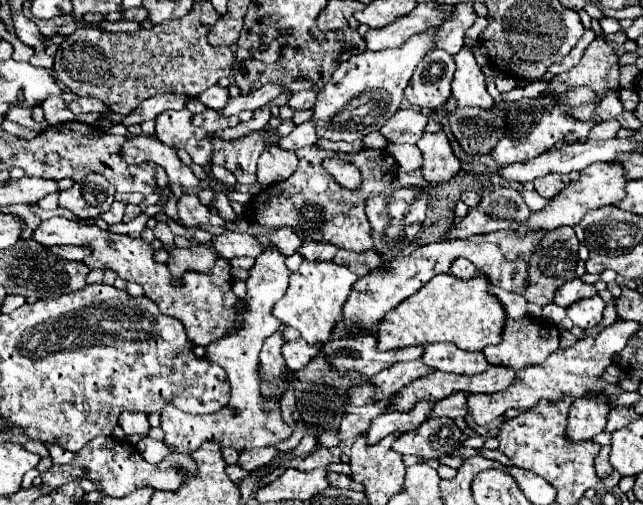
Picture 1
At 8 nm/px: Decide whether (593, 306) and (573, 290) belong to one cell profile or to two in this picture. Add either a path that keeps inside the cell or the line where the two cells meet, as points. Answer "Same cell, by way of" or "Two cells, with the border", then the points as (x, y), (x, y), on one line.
Two cells, with the border (566, 308), (568, 308), (572, 303), (579, 301), (580, 299), (593, 297), (597, 294)

